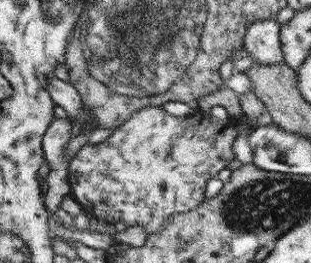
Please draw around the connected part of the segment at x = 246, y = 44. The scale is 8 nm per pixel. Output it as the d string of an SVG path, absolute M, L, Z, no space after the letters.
M275 19L257 20L246 27L241 44L253 62L263 65L283 62L279 45L279 27Z

